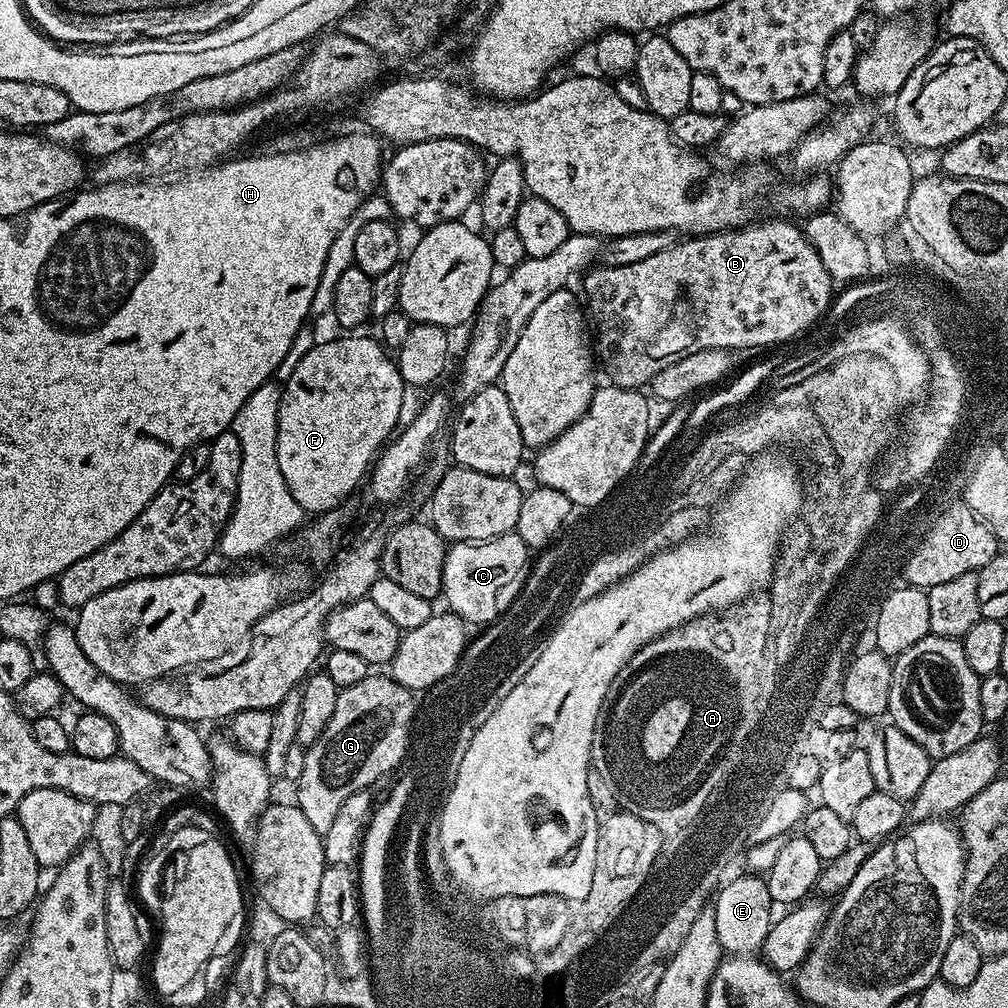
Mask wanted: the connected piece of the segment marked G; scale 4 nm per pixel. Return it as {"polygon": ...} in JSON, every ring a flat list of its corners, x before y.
{"polygon":[[370,674,355,686,341,688,338,702,334,706,334,715,330,722,326,722,326,730,322,730,322,734,314,743,307,745,302,774,295,785,297,788,294,803,302,810,302,814,306,814,306,819,316,832,323,834,329,830,334,816,346,798,364,789,371,789,371,784,382,779,391,768,391,772,399,769,406,754,408,736,411,735,411,724,417,709,418,704,413,693,388,674]]}

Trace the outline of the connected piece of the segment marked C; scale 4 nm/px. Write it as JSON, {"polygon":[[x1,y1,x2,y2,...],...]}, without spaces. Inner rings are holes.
{"polygon":[[515,530,483,542,456,542,444,553,442,600,469,625,488,626,516,602,530,571,530,549]]}

